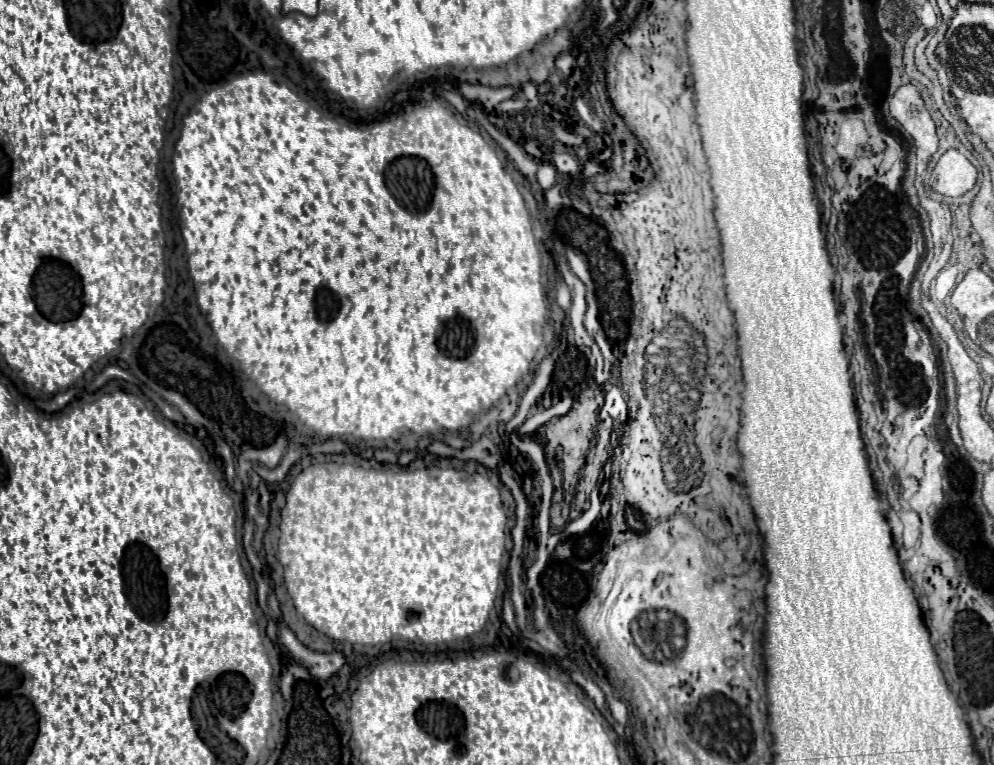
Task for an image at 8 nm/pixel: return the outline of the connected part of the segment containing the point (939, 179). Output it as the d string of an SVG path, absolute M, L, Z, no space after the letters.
M950 149L936 163L930 177L930 185L942 195L960 197L974 187L976 179L976 167L958 149Z

